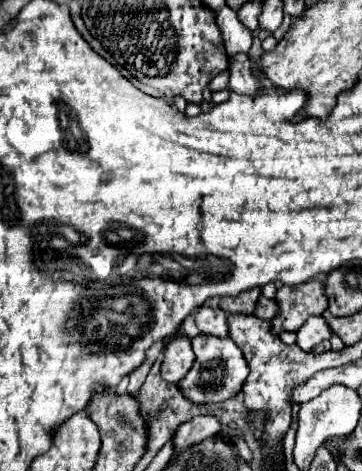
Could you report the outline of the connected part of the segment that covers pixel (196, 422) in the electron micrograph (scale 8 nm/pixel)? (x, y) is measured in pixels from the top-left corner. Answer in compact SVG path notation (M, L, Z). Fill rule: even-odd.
M204 413L200 417L194 417L192 421L186 421L184 425L180 425L180 429L174 435L174 449L176 453L200 443L202 439L220 433L222 423L216 415L212 413Z

